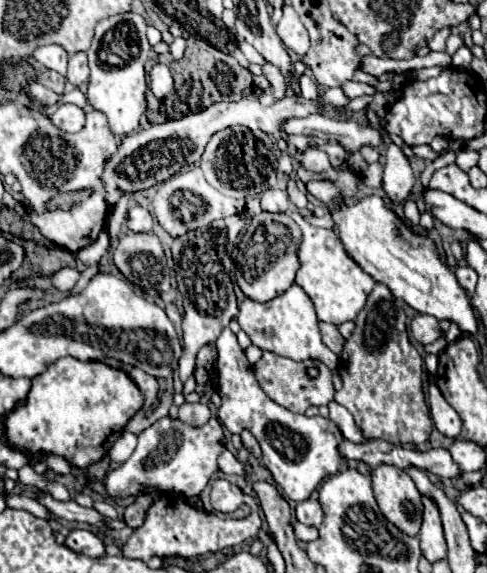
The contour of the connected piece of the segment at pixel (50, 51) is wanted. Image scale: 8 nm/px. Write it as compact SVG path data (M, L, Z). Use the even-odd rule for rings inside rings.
M43 46L35 50L35 60L45 64L49 70L59 72L61 76L67 74L67 52L59 46Z

